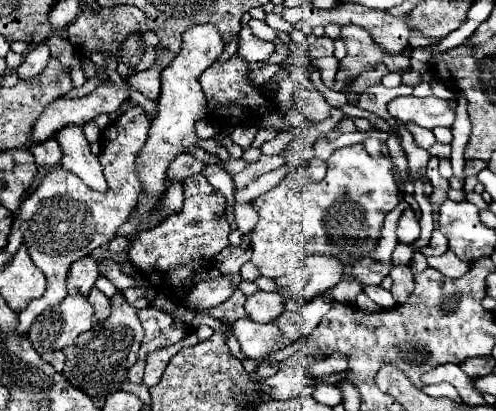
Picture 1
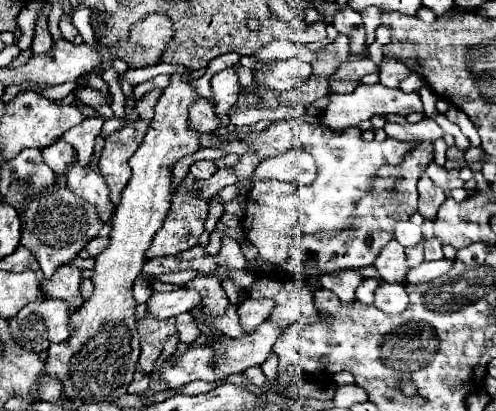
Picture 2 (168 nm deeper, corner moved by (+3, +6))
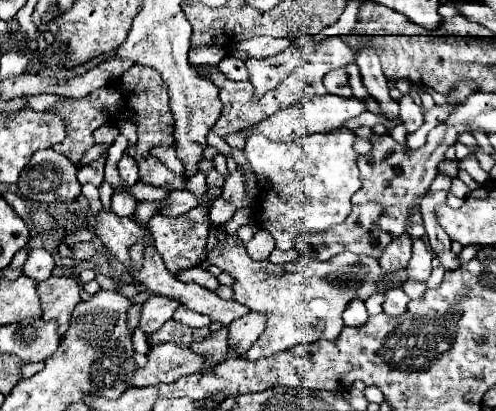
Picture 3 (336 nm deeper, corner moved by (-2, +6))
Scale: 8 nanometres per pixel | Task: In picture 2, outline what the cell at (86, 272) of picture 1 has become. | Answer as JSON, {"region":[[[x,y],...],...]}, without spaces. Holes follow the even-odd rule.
{"region":[[[64,264],[56,270],[56,274],[48,282],[42,280],[40,284],[42,294],[46,298],[68,298],[74,312],[84,304],[84,298],[80,294],[80,282],[82,282],[82,270],[72,264]]]}

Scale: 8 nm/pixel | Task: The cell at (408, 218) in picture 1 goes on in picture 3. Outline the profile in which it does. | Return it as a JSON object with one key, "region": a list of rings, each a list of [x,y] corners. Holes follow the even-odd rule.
{"region":[[[415,238],[413,240],[413,256],[407,266],[409,278],[415,282],[425,282],[431,274],[431,258],[433,256],[431,256],[429,246],[421,238]]]}

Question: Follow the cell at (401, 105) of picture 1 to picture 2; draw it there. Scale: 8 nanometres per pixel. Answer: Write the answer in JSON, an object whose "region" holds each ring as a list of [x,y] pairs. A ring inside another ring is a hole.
{"region":[[[360,84],[352,94],[330,94],[330,104],[326,106],[320,118],[322,118],[322,124],[328,128],[350,128],[370,120],[372,116],[388,116],[388,114],[408,116],[414,112],[418,114],[422,112],[422,100],[416,92],[406,94],[400,88],[388,88],[382,84],[374,84],[374,86]]]}

